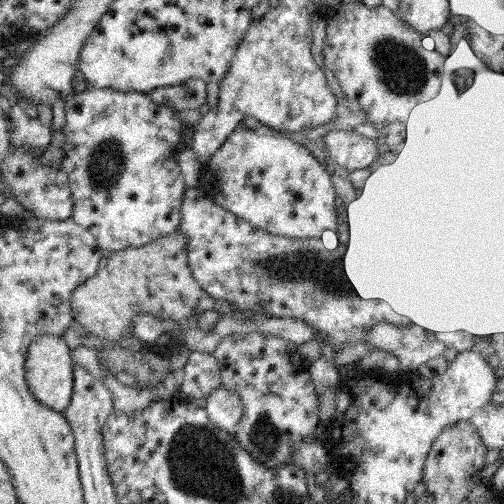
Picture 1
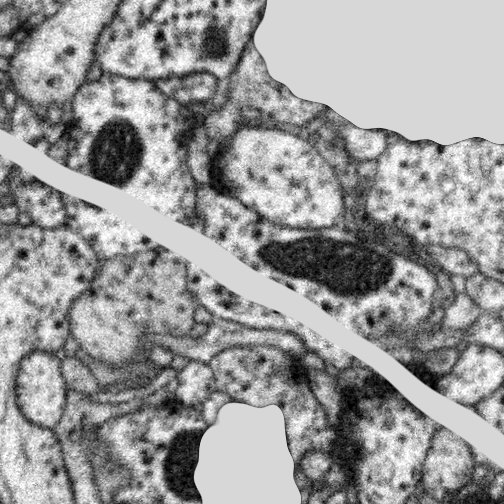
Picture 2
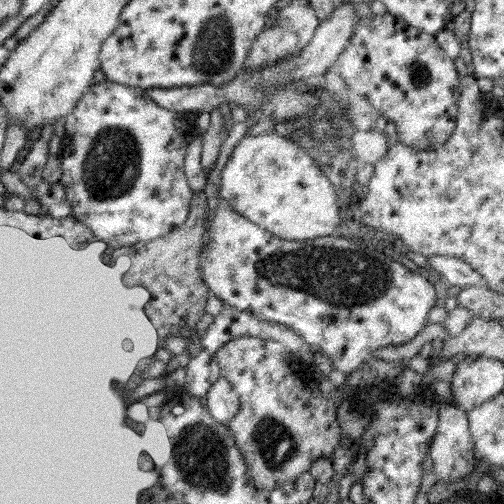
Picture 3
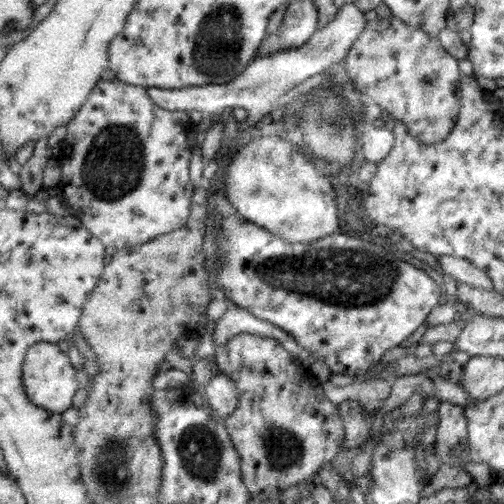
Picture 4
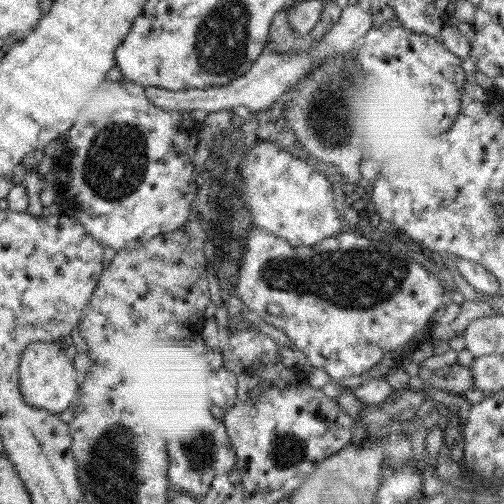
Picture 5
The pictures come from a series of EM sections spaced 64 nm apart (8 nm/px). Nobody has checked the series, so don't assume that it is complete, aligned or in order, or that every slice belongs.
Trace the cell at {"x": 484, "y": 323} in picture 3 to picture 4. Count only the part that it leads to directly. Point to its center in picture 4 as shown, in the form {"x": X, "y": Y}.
{"x": 498, "y": 337}

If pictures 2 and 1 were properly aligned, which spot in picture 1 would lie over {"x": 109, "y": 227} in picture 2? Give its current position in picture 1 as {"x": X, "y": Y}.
{"x": 115, "y": 217}

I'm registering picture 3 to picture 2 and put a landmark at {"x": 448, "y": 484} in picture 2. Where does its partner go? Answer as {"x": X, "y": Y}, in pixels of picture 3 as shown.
{"x": 455, "y": 474}

